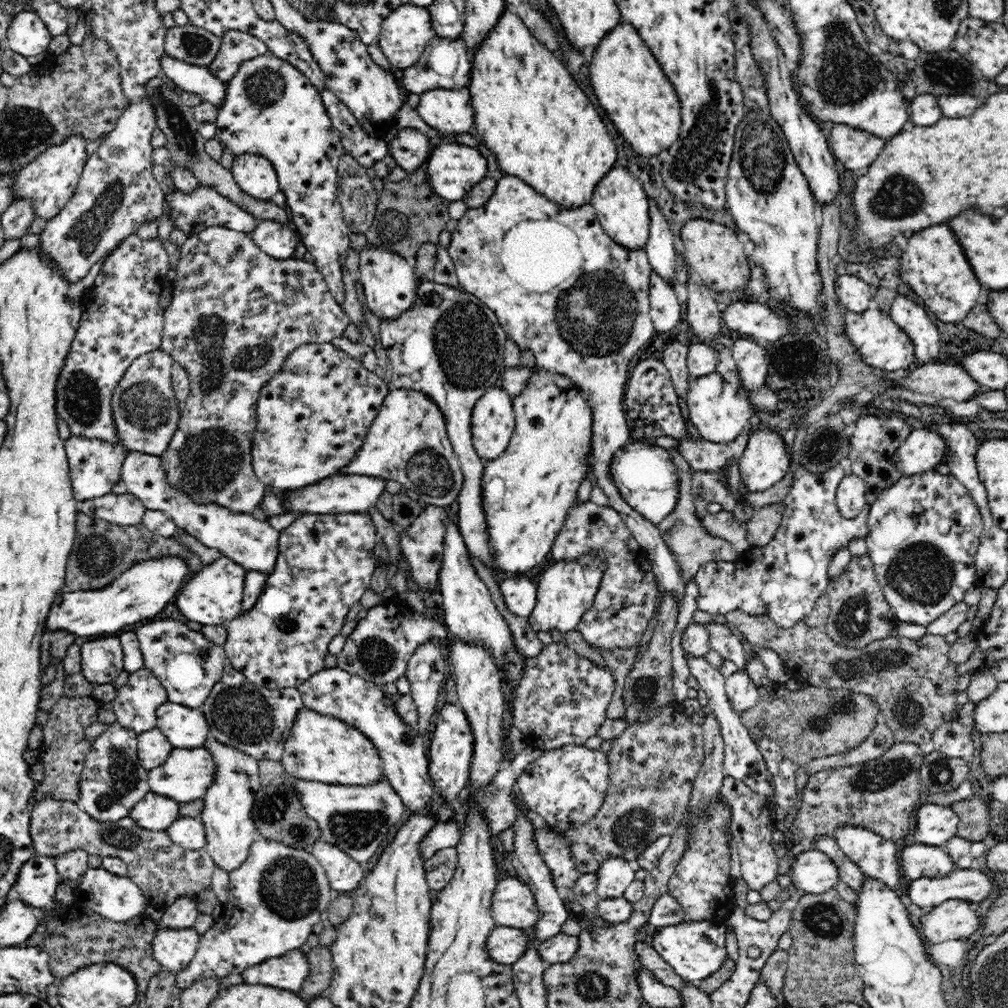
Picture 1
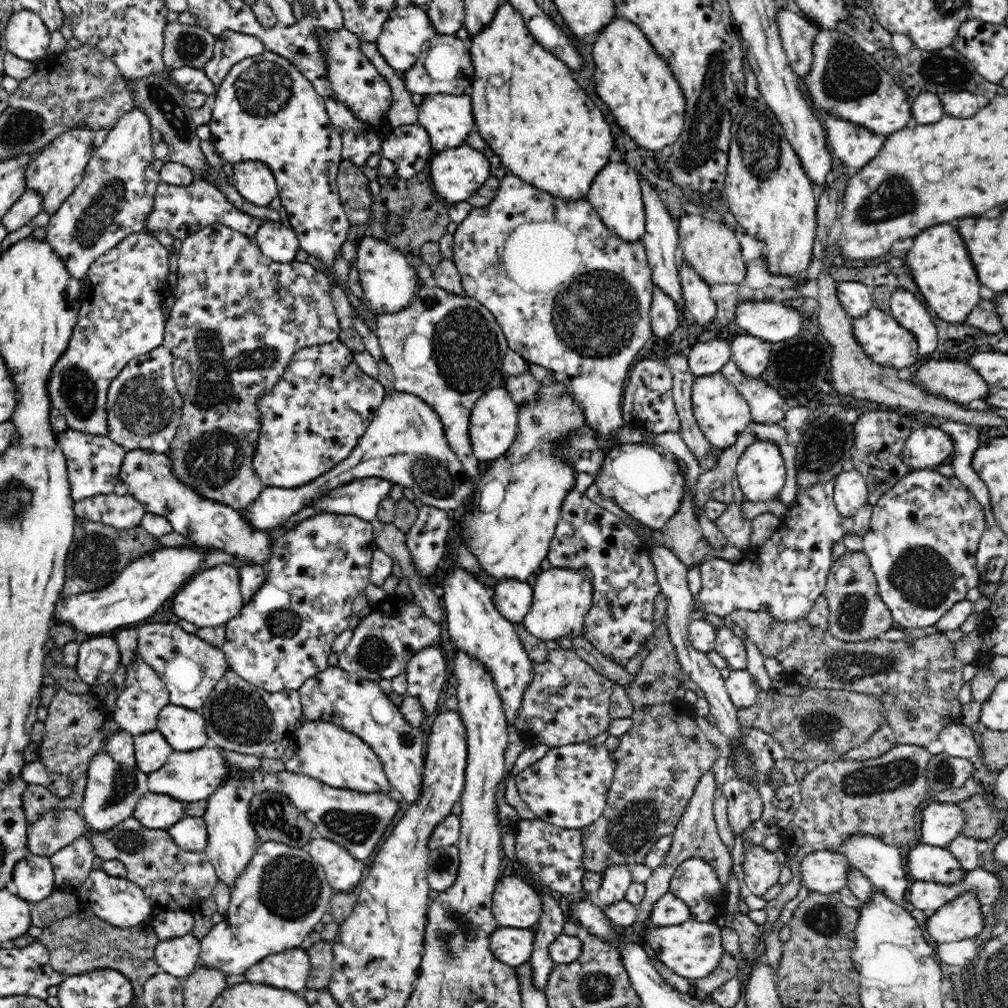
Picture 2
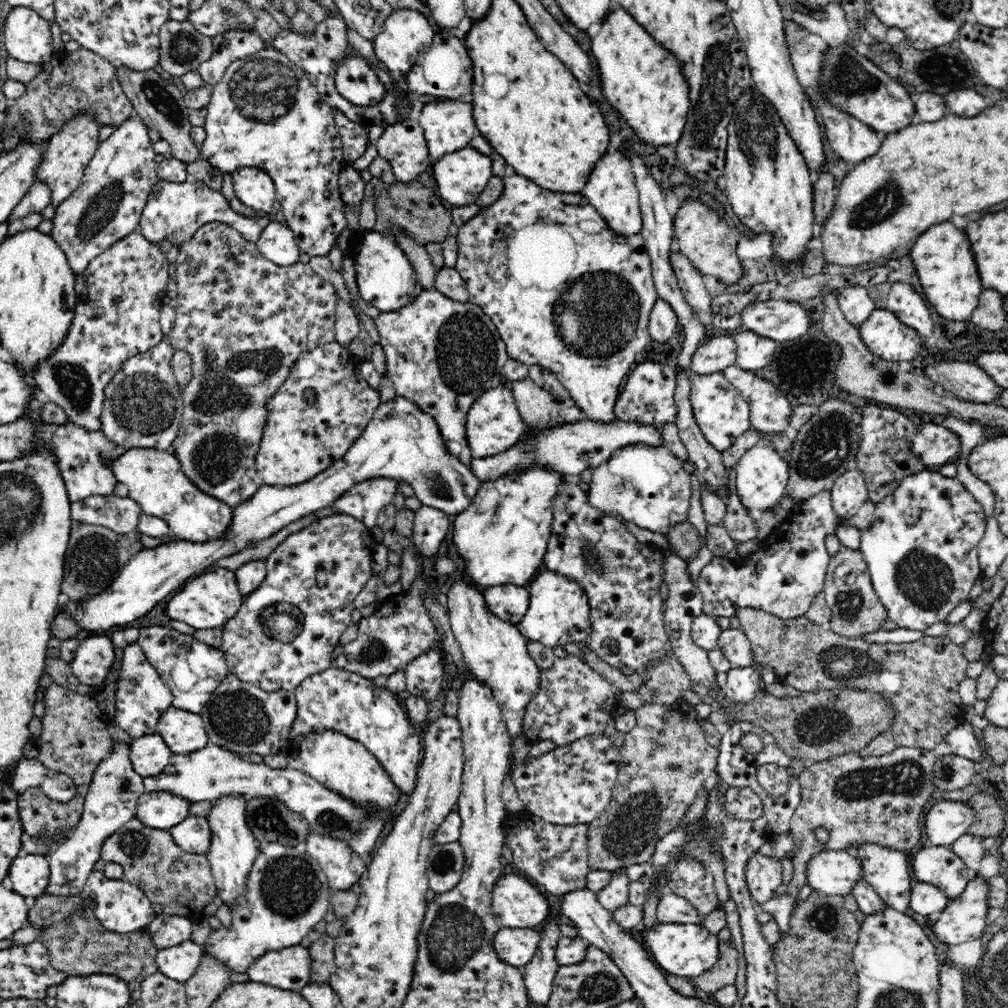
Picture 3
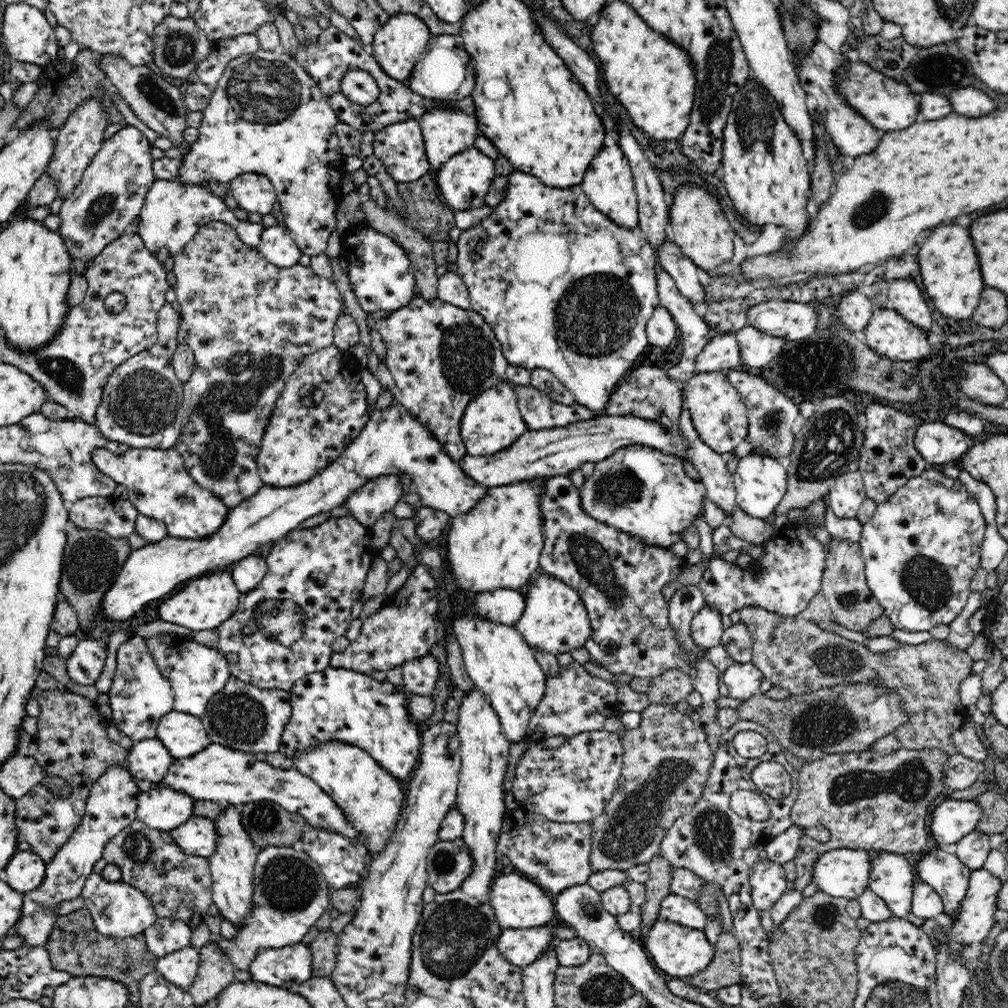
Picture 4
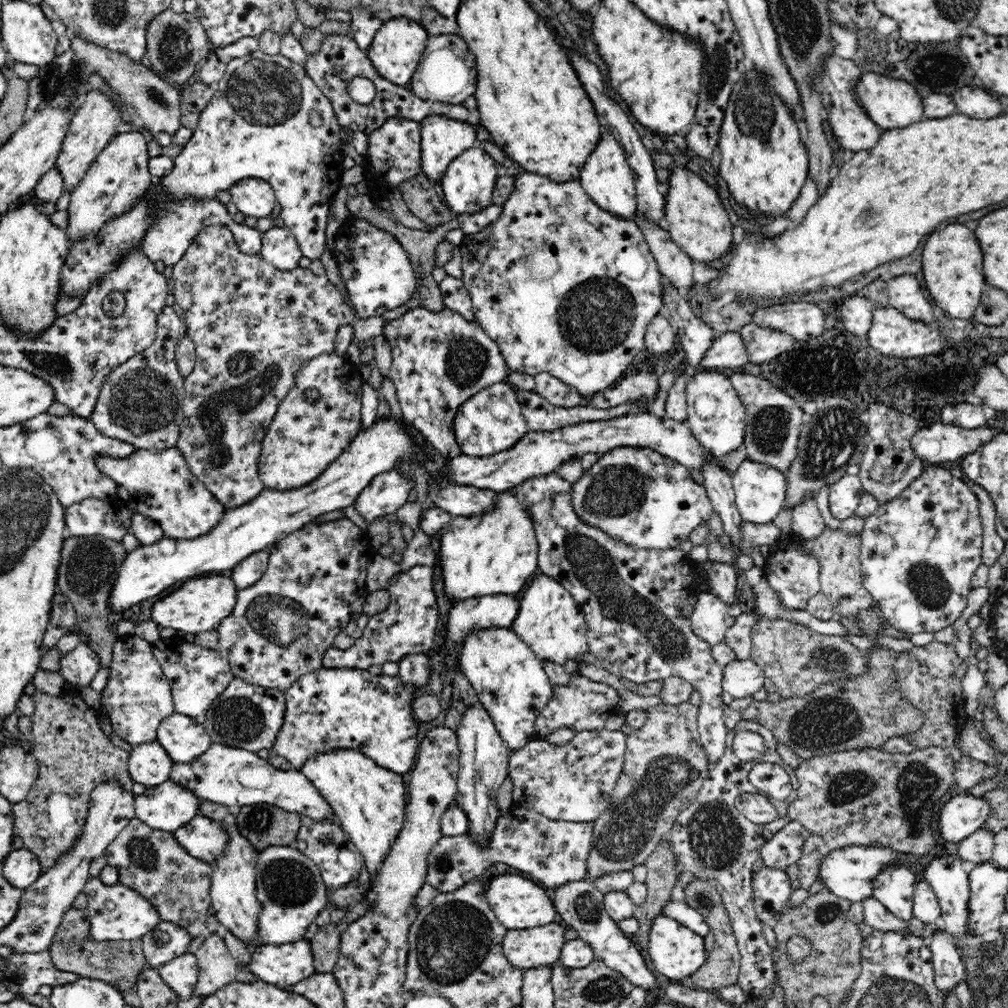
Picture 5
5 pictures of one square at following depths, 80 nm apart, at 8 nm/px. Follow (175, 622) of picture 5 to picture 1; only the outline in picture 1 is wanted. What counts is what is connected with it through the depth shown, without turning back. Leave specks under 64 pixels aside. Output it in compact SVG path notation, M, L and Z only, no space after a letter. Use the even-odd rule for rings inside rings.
M222 555L212 564L204 565L191 575L176 598L179 611L192 622L202 625L226 625L243 612L243 588L246 569Z

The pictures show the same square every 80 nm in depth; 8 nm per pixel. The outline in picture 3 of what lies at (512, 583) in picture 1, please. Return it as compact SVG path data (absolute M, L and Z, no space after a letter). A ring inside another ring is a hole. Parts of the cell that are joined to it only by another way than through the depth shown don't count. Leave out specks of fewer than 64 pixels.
M512 583L482 589L484 603L492 615L516 625L528 610L528 588Z

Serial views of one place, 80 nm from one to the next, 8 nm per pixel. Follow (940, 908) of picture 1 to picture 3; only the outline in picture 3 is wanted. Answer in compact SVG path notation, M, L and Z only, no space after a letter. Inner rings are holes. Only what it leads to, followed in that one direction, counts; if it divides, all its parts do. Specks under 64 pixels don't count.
M976 872L968 881L964 892L958 898L951 900L946 908L943 908L938 920L933 923L934 934L936 934L940 942L946 942L946 944L950 945L962 944L983 936L986 928L988 928L986 927L988 924L986 919L990 908L987 899L991 889L988 879L986 876Z

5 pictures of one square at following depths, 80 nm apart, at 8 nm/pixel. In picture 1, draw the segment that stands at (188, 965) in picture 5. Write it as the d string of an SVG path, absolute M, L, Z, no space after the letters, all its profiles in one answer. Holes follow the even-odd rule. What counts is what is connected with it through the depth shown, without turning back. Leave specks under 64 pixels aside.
M193 928L158 930L153 940L153 955L162 970L183 971L198 950L200 934Z

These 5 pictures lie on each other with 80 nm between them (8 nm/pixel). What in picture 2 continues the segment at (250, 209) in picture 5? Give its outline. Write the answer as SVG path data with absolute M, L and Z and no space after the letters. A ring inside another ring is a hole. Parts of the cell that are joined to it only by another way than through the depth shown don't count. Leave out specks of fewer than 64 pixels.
M246 161L235 164L232 183L242 198L259 207L268 208L278 192L276 179L264 163Z

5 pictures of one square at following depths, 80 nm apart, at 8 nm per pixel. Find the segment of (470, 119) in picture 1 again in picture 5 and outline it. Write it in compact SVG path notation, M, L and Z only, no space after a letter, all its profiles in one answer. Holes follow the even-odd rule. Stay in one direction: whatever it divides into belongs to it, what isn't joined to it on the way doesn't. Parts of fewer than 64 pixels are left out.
M427 116L421 124L420 170L438 189L450 163L478 144L476 129L444 116Z

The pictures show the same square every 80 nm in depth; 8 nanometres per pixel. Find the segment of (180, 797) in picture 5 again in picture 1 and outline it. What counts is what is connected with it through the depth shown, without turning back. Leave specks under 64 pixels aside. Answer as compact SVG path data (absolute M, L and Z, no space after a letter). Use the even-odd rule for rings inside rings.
M150 792L134 805L129 817L145 830L167 831L167 828L180 816L178 813L180 805L181 803L167 796Z

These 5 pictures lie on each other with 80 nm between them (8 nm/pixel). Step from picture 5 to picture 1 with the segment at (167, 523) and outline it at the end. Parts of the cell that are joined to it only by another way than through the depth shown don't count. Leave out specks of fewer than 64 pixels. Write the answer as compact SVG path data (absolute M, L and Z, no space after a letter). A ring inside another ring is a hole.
M129 451L123 460L121 480L126 485L127 493L134 496L146 509L164 513L176 523L176 528L198 539L204 546L217 548L224 556L246 570L259 570L267 575L274 570L278 556L279 531L274 529L269 521L256 519L254 513L234 512L213 503L196 503L184 490L168 482L161 456Z

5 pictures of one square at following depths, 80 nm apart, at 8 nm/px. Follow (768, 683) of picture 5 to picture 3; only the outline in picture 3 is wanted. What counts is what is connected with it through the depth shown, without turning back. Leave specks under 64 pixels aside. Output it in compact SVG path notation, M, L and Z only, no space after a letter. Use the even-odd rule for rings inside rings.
M742 608L737 610L735 615L740 620L740 628L750 639L753 664L762 670L772 669L779 681L802 693L838 687L845 690L849 687L851 690L859 688L879 692L882 697L890 697L892 707L896 711L891 732L899 747L935 749L936 746L945 744L945 737L954 728L966 722L966 705L962 703L958 690L959 684L967 677L969 661L964 655L963 647L952 642L947 636L924 635L913 643L876 644L824 630L821 625L814 624L804 616L784 619L754 608Z

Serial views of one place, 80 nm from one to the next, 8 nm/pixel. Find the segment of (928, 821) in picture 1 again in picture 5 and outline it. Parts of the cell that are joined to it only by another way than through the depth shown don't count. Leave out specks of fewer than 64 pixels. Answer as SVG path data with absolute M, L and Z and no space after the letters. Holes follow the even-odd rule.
M959 791L946 804L939 816L938 831L944 841L960 842L974 834L990 816L990 803L968 791Z

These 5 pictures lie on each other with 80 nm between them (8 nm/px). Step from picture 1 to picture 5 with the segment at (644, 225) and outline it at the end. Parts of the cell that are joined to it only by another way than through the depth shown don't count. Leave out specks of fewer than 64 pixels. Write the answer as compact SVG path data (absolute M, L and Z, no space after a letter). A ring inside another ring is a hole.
M600 138L596 148L590 152L586 158L580 176L578 176L584 190L590 195L590 198L608 212L618 215L626 220L635 218L634 212L637 208L637 192L635 187L635 178L632 167L627 161L627 154L624 149L616 142L615 138Z

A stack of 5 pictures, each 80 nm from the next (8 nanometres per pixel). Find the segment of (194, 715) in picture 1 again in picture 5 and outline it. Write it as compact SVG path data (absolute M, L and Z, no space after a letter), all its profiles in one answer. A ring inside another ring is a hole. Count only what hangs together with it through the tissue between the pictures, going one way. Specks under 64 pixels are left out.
M177 713L162 720L157 742L175 764L194 763L213 744L202 721Z

